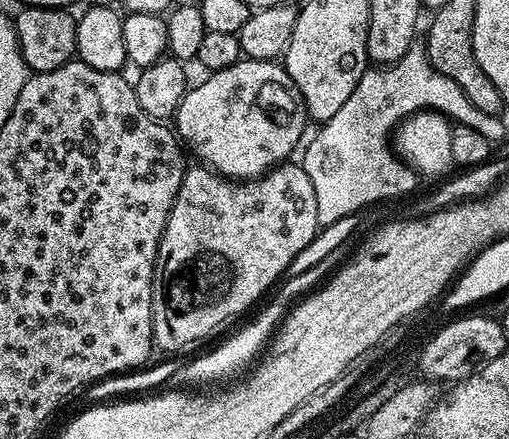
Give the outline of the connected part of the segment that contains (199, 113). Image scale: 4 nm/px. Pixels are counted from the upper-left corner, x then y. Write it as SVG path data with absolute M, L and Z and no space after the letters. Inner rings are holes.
M250 58L240 59L232 67L222 68L218 70L213 70L206 80L202 83L197 83L195 86L191 86L185 96L182 97L180 107L177 108L176 113L172 118L172 123L177 133L177 136L187 145L192 145L193 151L203 160L201 161L203 164L214 168L217 172L222 174L222 176L226 176L231 178L234 173L234 107L244 107L246 109L246 115L262 115L266 121L278 121L278 119L282 119L280 115L284 113L284 121L286 121L286 107L290 107L290 105L294 105L294 101L298 104L298 108L300 108L298 112L298 118L304 121L307 120L305 105L302 102L302 97L299 95L298 88L294 83L291 82L291 77L287 75L285 68L279 62L273 61L260 61L260 60L252 60Z

